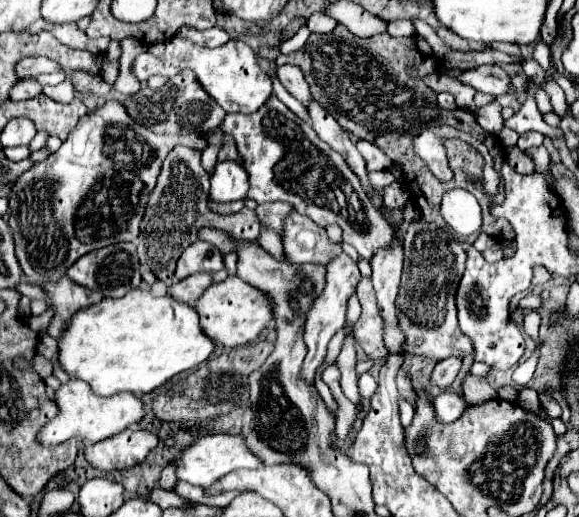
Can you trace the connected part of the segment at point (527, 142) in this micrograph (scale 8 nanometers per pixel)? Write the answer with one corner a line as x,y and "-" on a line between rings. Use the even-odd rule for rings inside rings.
529,131
529,135
527,133
523,133
521,137
519,137
519,141
517,141
517,147
519,149
531,149
531,147
539,147
539,145
543,145
543,139
545,139
545,135
541,135
541,133
537,133
535,131
535,135
531,135
531,131

